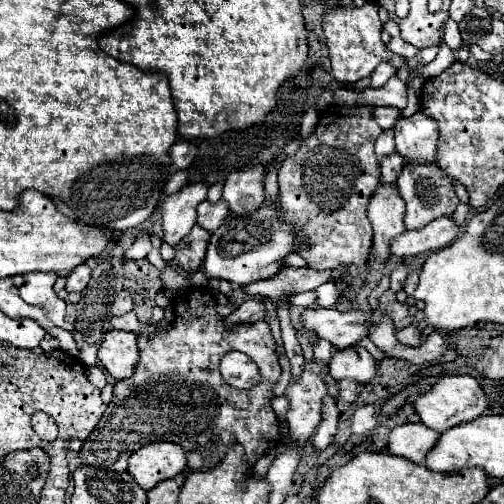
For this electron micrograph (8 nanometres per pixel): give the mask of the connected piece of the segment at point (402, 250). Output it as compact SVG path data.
M439 216L423 230L405 232L397 240L393 240L393 254L395 256L415 256L421 252L433 252L449 246L457 240L461 226L453 220L453 216Z

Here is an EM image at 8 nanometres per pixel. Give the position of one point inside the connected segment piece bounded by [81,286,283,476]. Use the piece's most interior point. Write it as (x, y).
(177, 393)

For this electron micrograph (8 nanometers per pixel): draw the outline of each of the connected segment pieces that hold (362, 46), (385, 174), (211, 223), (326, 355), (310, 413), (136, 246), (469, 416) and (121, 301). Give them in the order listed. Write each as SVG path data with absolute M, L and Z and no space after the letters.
M367 2L361 8L357 6L341 6L335 10L329 10L323 16L323 32L329 46L329 60L331 60L331 72L333 78L339 84L353 84L361 78L371 76L373 68L383 60L389 62L393 68L401 68L405 64L405 58L393 54L383 42L381 42L381 20L377 14L377 4Z
M393 154L393 156L387 156L383 162L381 162L381 182L383 184L395 184L401 170L403 170L403 160L401 156Z
M207 200L197 206L197 224L205 228L207 232L217 230L223 224L223 218L229 214L229 208L225 208L225 202L219 200L217 204L209 204Z
M319 340L319 342L315 342L315 360L317 362L321 362L321 364L329 364L329 360L331 360L331 344L327 342L327 340Z
M305 362L305 370L301 380L293 382L287 388L289 398L289 436L295 440L295 446L303 446L307 438L313 434L321 420L321 400L325 394L337 396L335 380L327 376L329 370L321 364Z
M141 230L131 246L131 250L125 250L125 258L133 258L133 260L139 260L139 258L145 258L147 254L151 252L151 240L149 240L149 234L145 230Z
M445 376L431 388L431 392L415 400L415 412L419 414L421 422L429 428L435 428L437 432L445 432L453 426L479 418L487 410L487 406L487 396L473 376Z
M121 290L121 292L115 296L113 304L111 304L111 314L113 314L113 316L123 316L123 314L131 312L131 308L133 308L131 294L129 294L127 290Z

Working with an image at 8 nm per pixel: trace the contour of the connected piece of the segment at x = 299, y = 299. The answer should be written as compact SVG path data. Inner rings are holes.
M303 292L303 294L297 294L291 298L291 304L293 306L299 306L299 308L311 308L315 306L315 292Z

